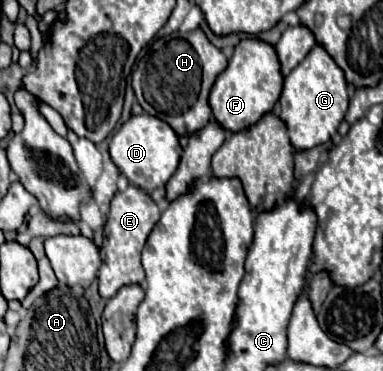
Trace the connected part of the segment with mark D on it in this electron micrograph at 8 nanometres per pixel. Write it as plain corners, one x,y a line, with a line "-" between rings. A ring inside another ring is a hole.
149,114
131,116
127,122
123,122
109,144
109,152
113,162
119,166
121,174
125,174
131,184
147,192
153,192
155,188
165,186
167,180
177,170
179,158
181,158
181,146
175,130
165,120

